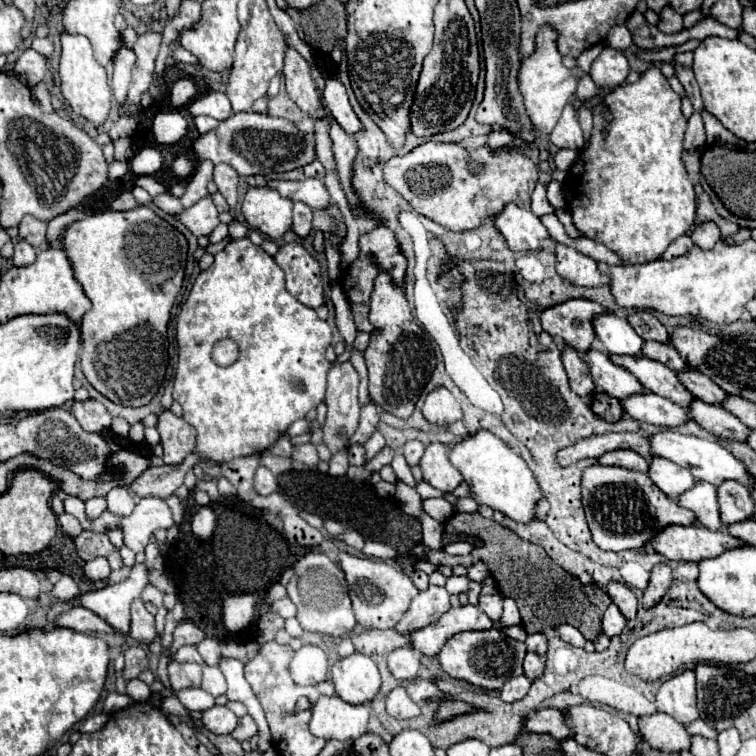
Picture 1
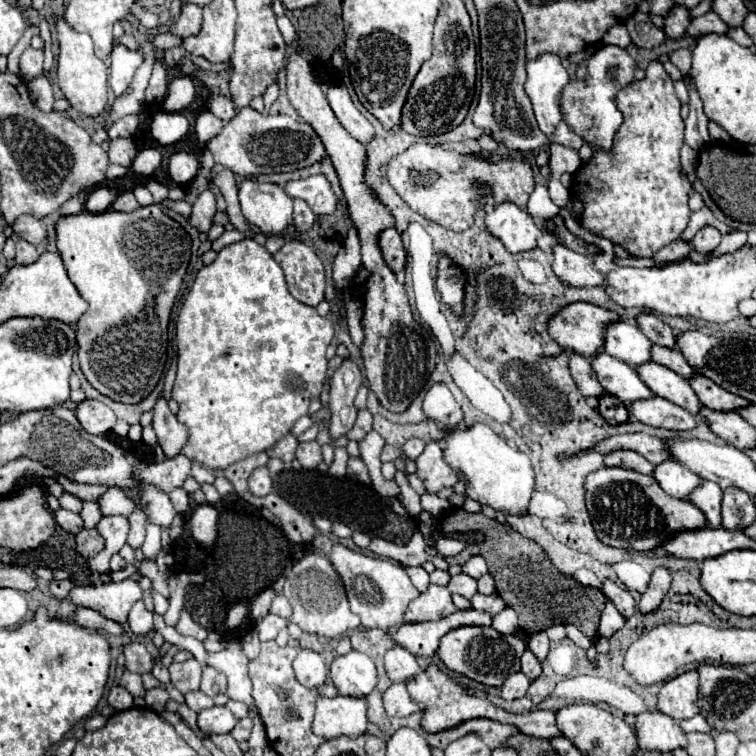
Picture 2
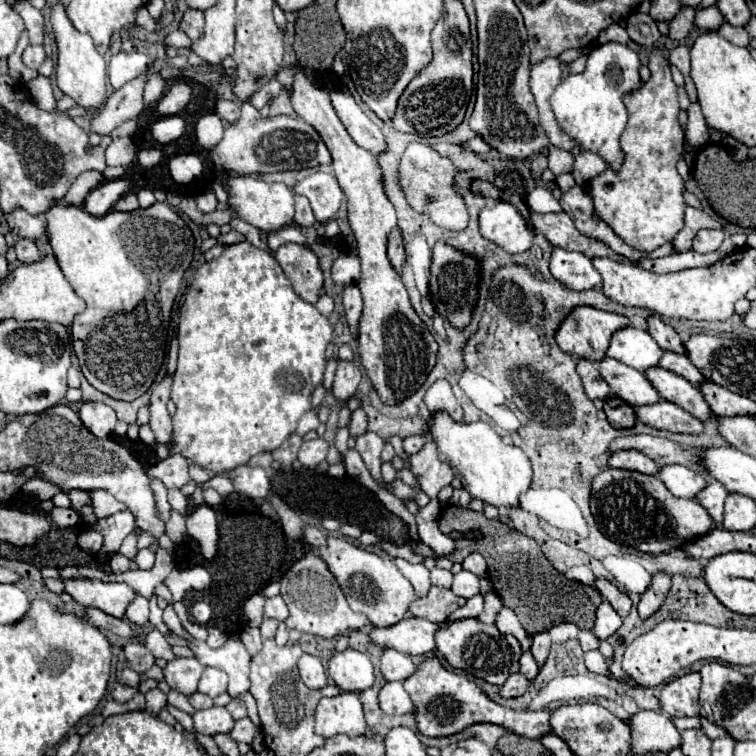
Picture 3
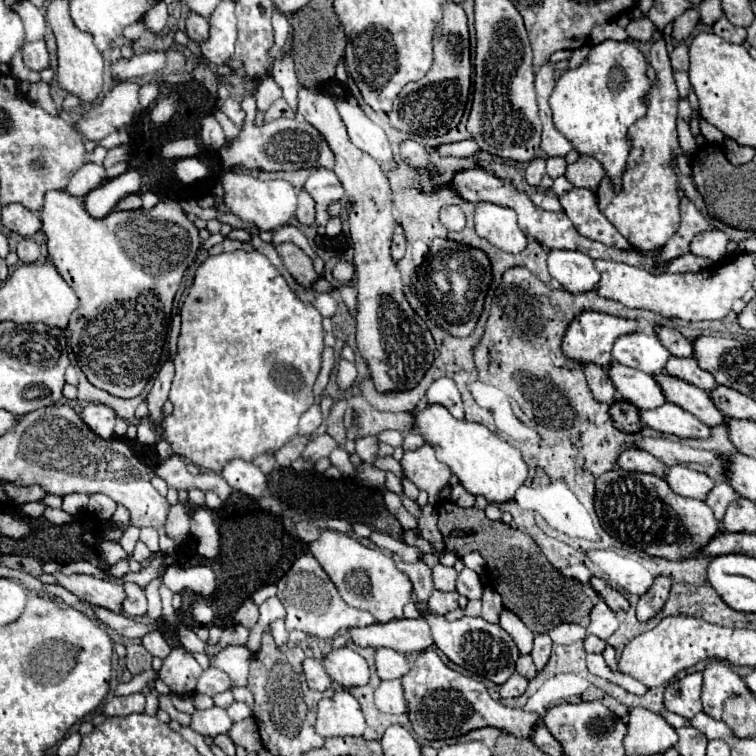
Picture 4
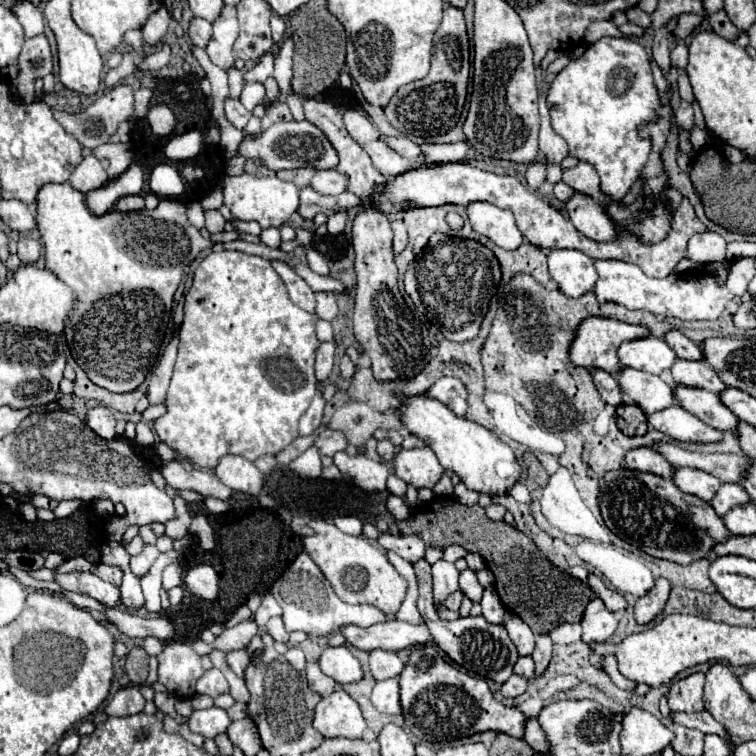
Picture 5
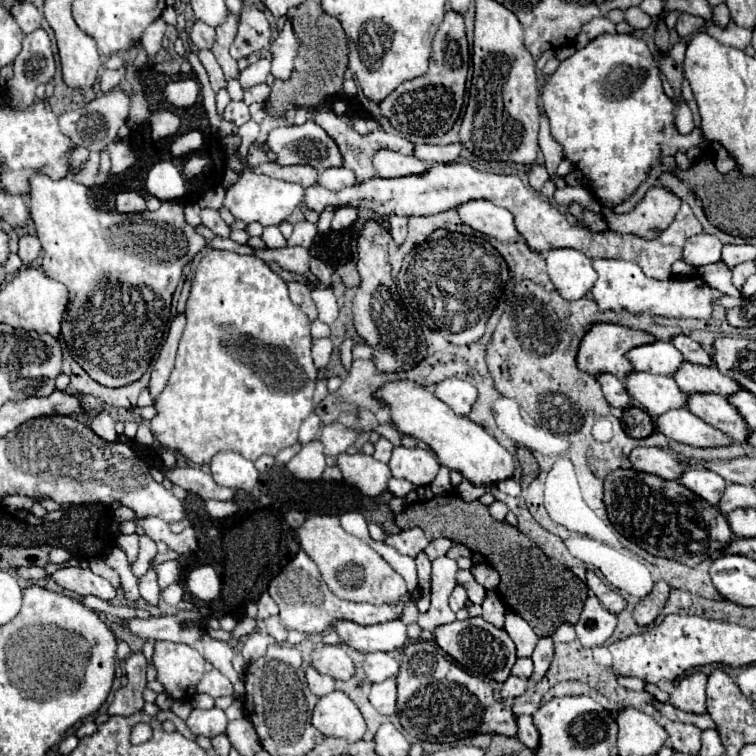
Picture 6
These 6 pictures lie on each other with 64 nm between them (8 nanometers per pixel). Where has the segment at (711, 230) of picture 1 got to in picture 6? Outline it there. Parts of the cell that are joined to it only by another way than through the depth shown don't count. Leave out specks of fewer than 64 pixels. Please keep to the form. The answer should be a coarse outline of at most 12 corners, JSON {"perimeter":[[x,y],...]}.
{"perimeter":[[696,234],[684,244],[690,266],[720,262],[722,240]]}

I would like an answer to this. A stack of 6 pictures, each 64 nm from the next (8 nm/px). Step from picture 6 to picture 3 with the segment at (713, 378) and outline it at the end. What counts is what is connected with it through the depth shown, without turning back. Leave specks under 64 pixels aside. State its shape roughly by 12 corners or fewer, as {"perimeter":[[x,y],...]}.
{"perimeter":[[664,350],[658,366],[692,384],[706,380],[686,354]]}

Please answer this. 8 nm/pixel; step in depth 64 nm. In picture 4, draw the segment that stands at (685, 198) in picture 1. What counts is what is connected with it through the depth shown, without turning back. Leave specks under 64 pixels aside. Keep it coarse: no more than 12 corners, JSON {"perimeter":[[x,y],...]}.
{"perimeter":[[664,42],[622,188],[604,176],[600,212],[638,250],[680,226],[678,90]]}

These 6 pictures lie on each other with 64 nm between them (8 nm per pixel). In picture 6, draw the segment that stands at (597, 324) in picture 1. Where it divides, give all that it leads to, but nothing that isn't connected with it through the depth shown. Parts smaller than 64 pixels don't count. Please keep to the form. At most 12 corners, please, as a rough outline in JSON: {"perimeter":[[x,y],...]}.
{"perimeter":[[660,340],[630,348],[634,370],[674,374],[680,352]]}

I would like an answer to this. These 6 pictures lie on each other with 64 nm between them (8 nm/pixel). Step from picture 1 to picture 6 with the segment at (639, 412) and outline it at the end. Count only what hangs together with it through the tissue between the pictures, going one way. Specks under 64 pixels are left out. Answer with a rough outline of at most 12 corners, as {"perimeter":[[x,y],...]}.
{"perimeter":[[688,408],[660,414],[656,430],[690,446],[726,446],[728,436]]}

